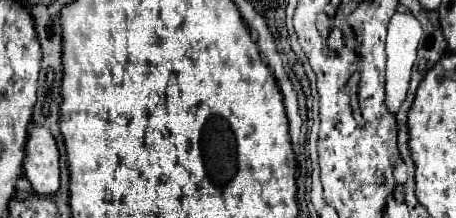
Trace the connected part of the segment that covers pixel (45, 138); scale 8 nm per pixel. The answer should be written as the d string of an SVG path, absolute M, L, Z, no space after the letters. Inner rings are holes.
M34 128L28 134L26 156L24 156L24 176L30 180L32 188L40 196L52 196L60 188L60 168L58 168L58 148L56 140L46 128Z

